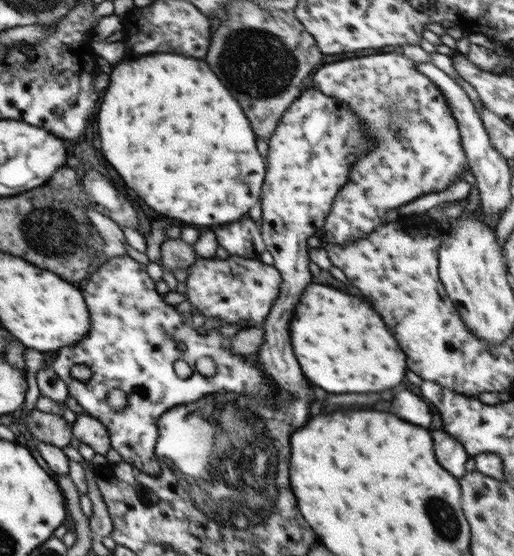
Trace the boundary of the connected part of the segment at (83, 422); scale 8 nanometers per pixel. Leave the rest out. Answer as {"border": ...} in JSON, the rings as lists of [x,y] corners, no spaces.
{"border":[[[83,412],[72,423],[73,437],[87,444],[96,454],[107,455],[111,448],[111,438],[106,426],[93,416]]]}

